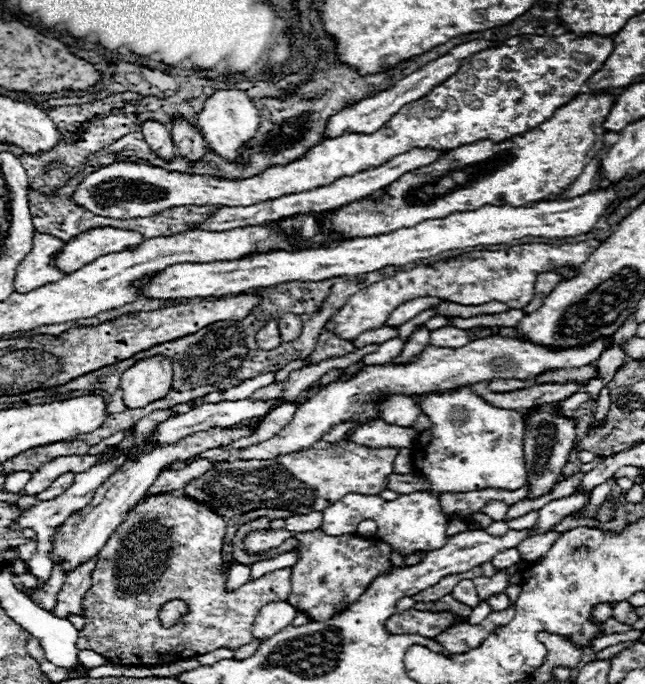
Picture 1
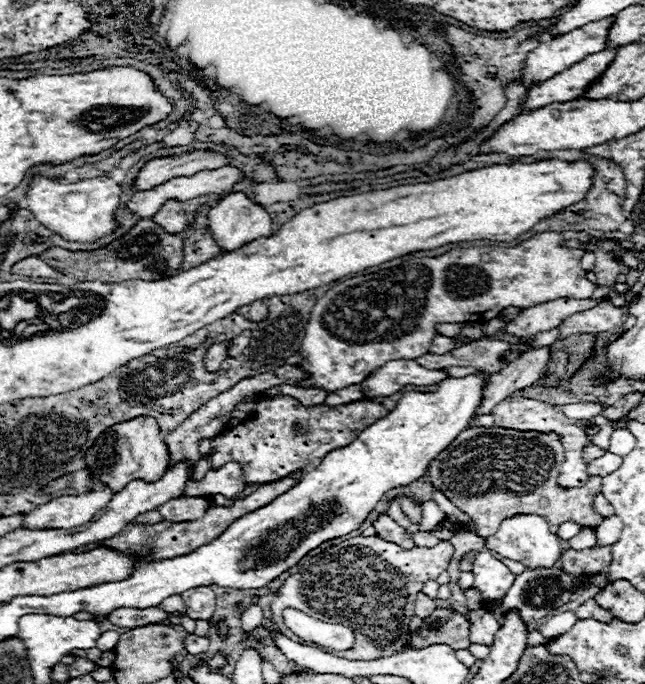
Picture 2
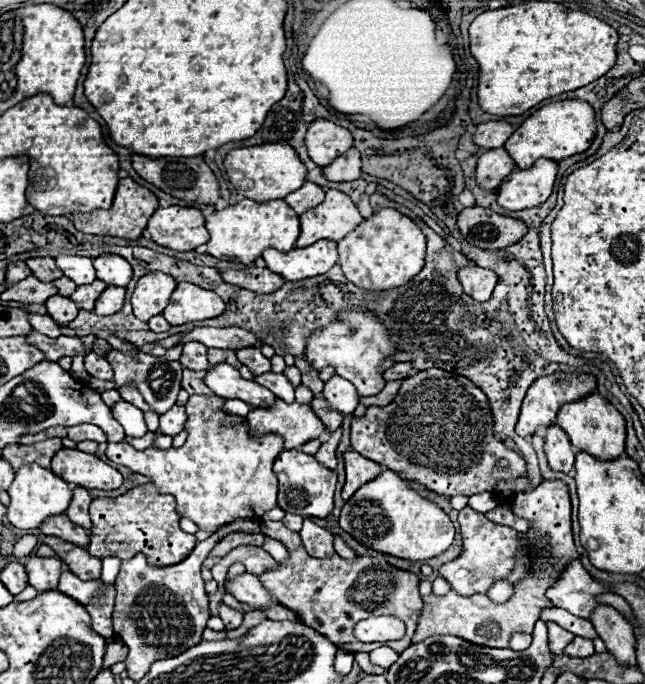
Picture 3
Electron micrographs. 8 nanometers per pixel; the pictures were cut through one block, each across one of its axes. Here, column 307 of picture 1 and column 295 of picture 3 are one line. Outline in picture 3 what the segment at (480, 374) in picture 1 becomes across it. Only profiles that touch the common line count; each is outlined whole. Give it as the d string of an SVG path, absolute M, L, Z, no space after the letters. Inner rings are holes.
M276 400L274 408L256 408L246 416L250 436L266 436L278 434L284 438L284 448L300 448L302 444L318 438L324 432L324 424L320 424L318 416L310 410L308 404L284 404Z

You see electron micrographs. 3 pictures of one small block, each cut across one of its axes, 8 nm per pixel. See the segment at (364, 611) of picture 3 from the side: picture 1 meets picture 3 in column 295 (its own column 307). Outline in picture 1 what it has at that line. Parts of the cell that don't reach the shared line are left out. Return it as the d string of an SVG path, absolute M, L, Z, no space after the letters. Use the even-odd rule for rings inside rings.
M286 528L280 530L254 530L244 541L245 553L257 554L276 548L288 538L298 538L298 552L302 554L300 562L292 566L292 590L288 594L288 602L300 612L310 614L312 620L328 620L336 612L344 610L348 604L356 602L370 582L392 568L390 552L392 548L382 540L362 538L354 534L342 536L326 536L322 530L312 532L290 532Z

